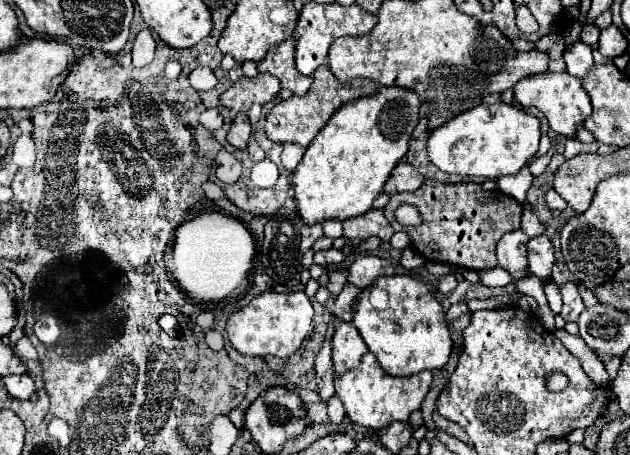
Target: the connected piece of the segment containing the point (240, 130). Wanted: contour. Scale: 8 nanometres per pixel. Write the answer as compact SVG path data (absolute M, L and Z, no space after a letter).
M238 113L238 117L234 119L234 123L232 123L230 131L228 131L228 143L234 145L236 149L246 149L250 133L252 133L252 127L250 127L248 115Z

